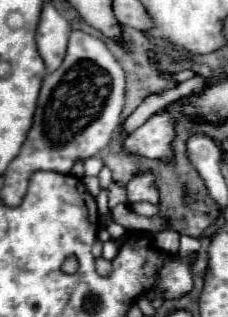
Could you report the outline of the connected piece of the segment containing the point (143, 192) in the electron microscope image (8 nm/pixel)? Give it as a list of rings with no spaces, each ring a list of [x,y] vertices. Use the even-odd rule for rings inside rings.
[[[129,182],[127,186],[127,196],[131,202],[153,202],[157,204],[159,202],[159,196],[157,196],[157,188],[153,184],[147,184],[147,182]]]

